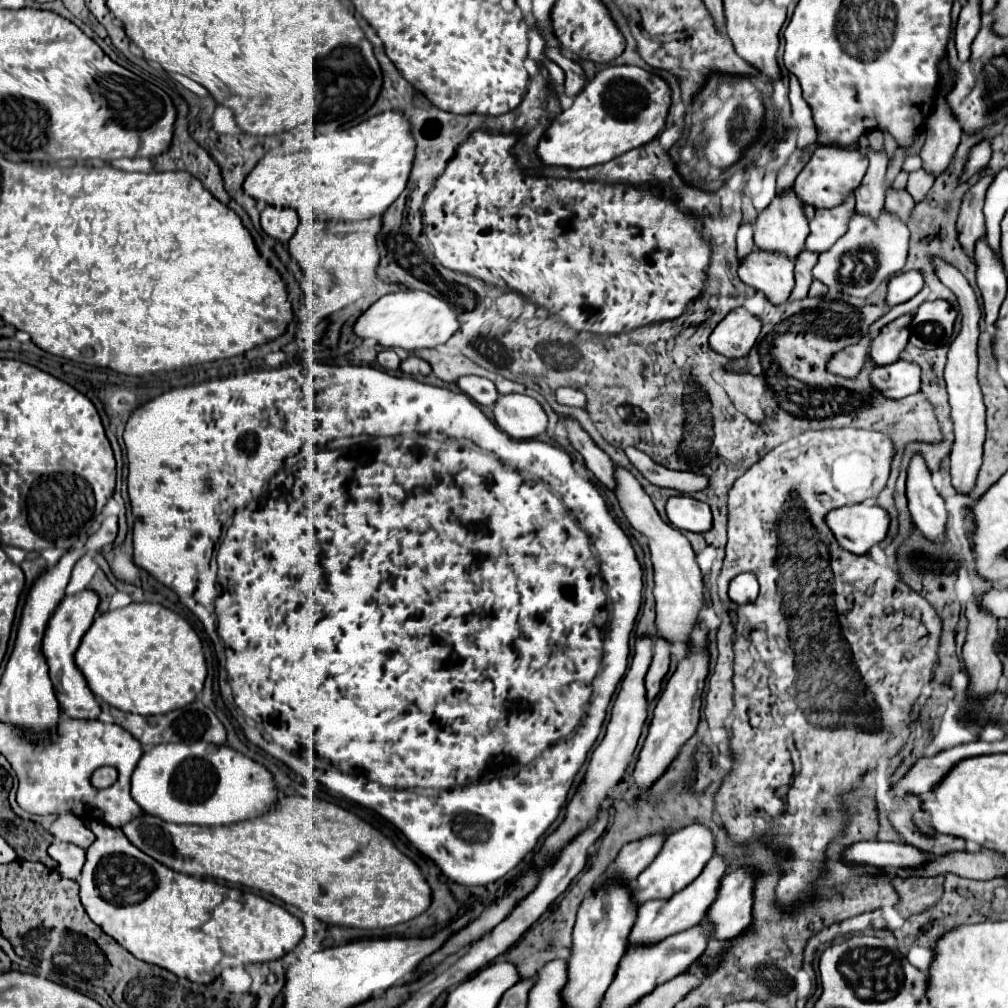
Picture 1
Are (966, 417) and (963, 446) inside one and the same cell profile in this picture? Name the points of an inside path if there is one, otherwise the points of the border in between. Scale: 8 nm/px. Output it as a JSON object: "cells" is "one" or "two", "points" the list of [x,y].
{"cells":"one","points":[[964,431]]}

